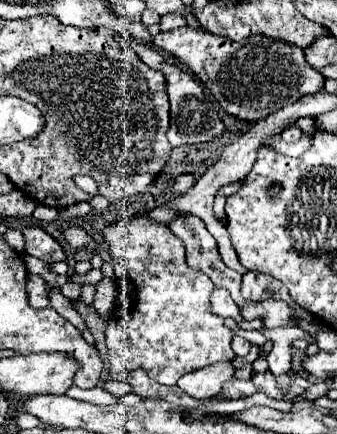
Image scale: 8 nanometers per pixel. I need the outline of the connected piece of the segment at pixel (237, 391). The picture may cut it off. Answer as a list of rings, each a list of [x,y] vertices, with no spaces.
[[[230,378],[228,382],[222,384],[222,390],[216,398],[224,398],[224,400],[238,400],[238,398],[248,398],[252,394],[260,392],[252,380],[236,380],[236,378]]]

